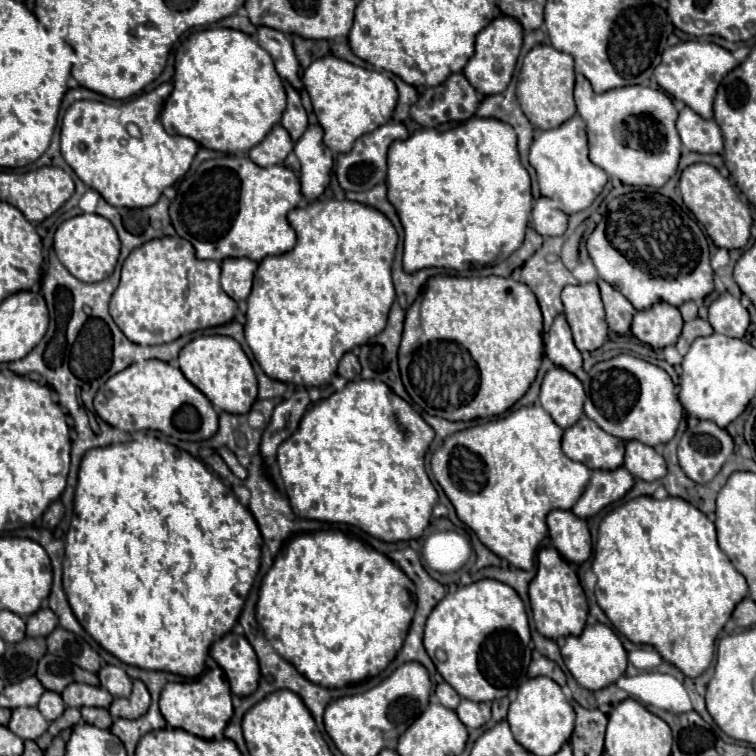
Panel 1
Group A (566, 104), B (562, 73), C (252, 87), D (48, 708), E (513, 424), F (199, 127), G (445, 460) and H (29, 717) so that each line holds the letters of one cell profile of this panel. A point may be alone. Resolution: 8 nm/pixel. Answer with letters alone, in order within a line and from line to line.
A B
C F
D
E G
H

